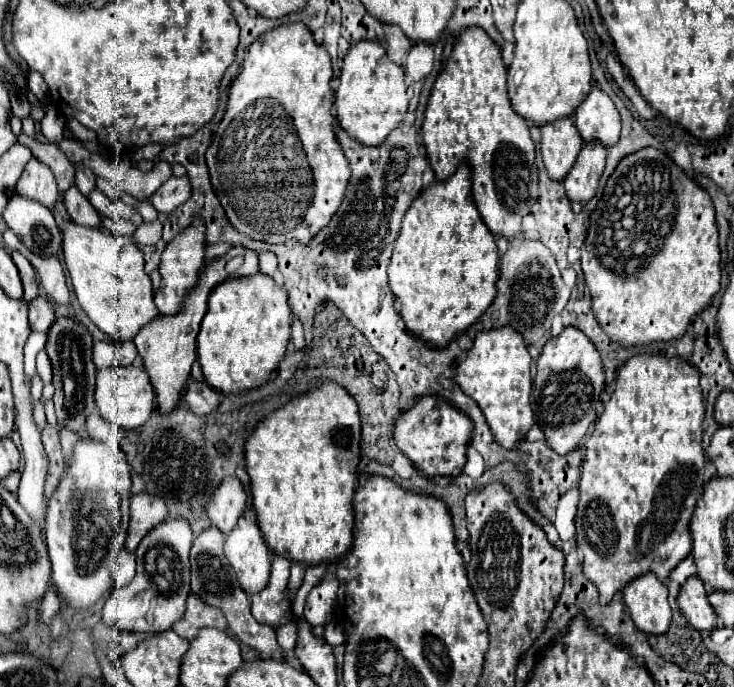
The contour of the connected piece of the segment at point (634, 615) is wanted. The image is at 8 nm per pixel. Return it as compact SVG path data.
M641 575L623 587L623 601L633 623L645 631L661 635L671 625L667 587L653 575Z

